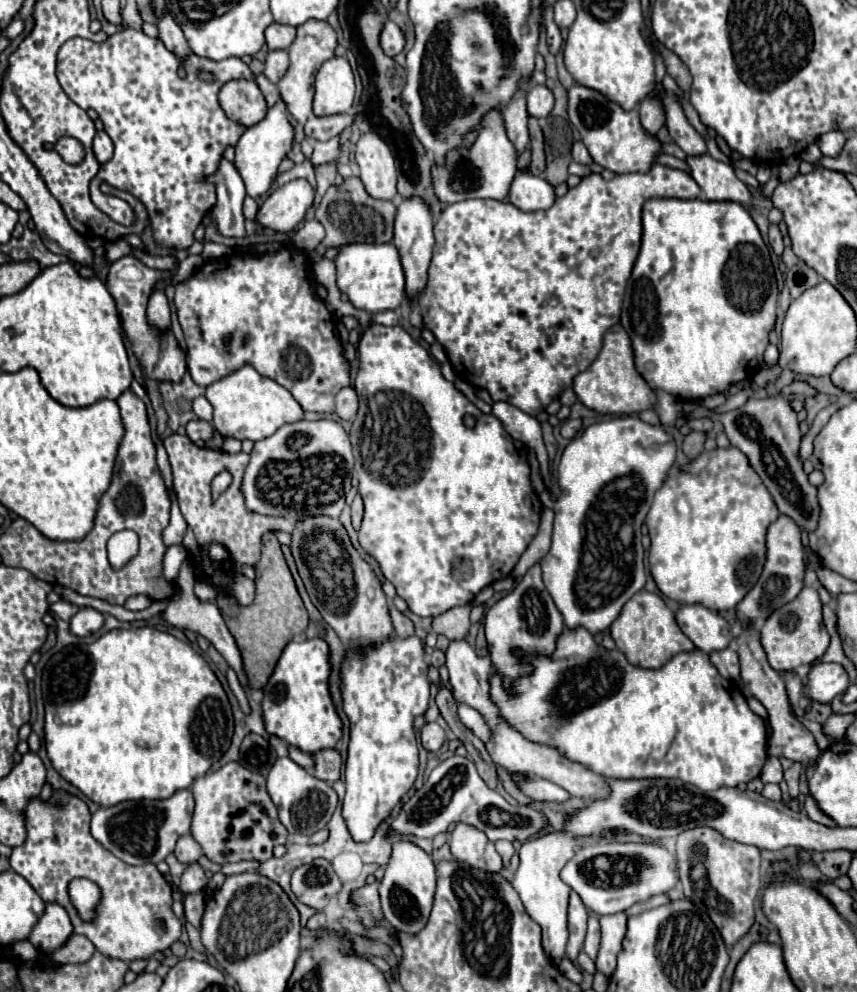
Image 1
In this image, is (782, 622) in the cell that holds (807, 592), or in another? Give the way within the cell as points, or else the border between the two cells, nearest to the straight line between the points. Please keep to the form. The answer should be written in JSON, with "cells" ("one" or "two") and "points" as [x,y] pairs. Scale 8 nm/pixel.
{"cells":"one","points":[[794,607]]}

